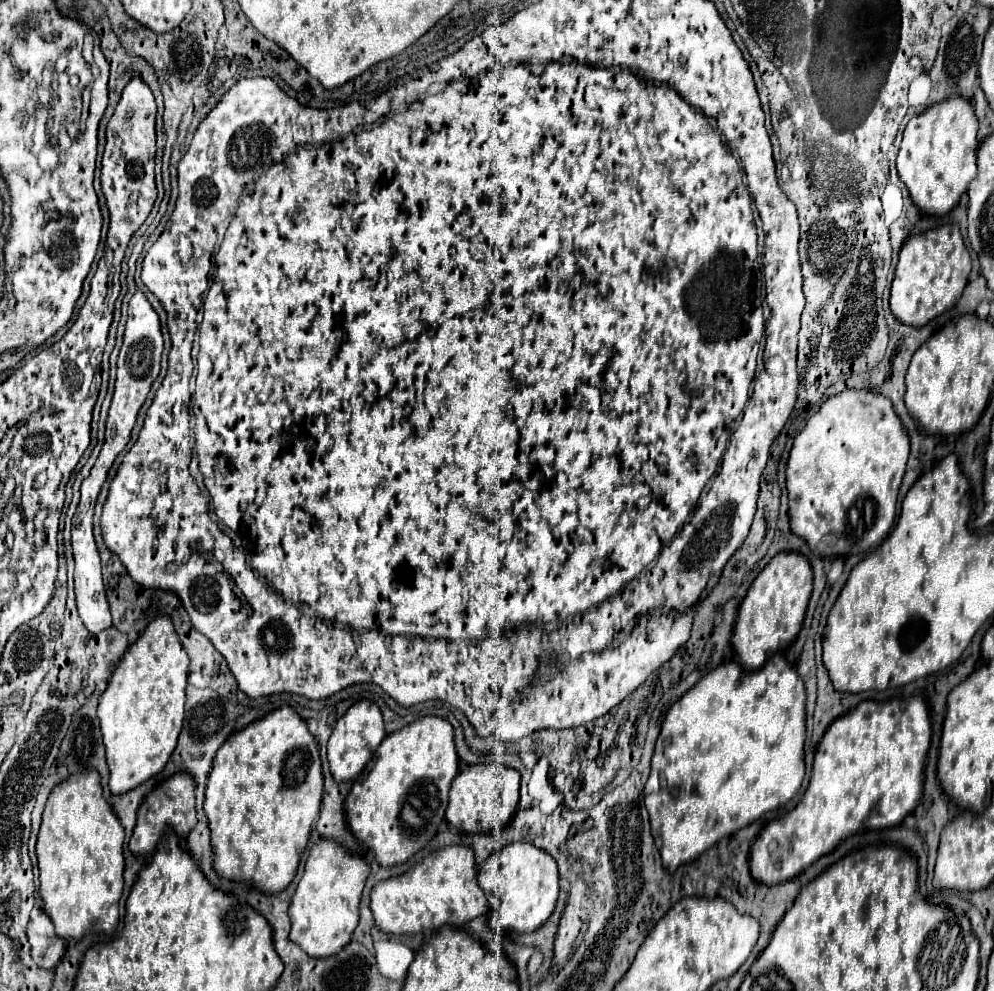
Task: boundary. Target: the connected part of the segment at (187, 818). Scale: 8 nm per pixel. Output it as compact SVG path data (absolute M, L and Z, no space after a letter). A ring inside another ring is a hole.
M180 771L180 773L174 773L170 779L166 779L152 793L146 795L146 799L142 801L142 805L138 809L136 827L134 827L134 833L130 839L130 851L134 855L150 855L156 849L156 843L162 837L166 825L172 825L178 837L184 837L190 833L190 829L196 825L194 789L196 789L196 785L194 785L194 779L190 777L190 773Z

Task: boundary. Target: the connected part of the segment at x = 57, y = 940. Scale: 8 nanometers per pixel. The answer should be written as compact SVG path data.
M38 913L36 917L30 919L30 923L28 923L28 941L32 945L34 963L38 967L44 967L44 969L54 969L60 963L62 955L66 953L66 941L54 933L54 925L52 925L52 921L46 913Z

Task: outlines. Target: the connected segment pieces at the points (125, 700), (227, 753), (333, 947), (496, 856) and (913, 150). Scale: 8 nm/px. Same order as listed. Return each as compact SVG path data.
M168 615L148 623L144 633L128 647L100 697L98 719L104 735L110 791L126 793L164 769L185 718L188 655Z
M292 707L274 709L268 715L252 721L242 731L230 735L214 757L204 799L204 811L210 823L216 853L214 869L218 869L218 875L234 881L250 881L264 893L278 893L286 889L296 875L312 825L318 819L322 785L324 779L318 743L308 731L306 721Z
M322 837L308 853L304 875L292 895L288 917L292 923L290 941L314 959L332 957L342 951L358 925L358 905L364 883L370 875L368 863L352 855L344 845L330 837Z
M518 841L512 845L506 845L504 849L494 852L484 861L484 865L478 870L478 884L486 893L489 912L488 924L491 929L504 929L504 931L516 931L516 933L530 933L536 931L546 919L554 913L558 903L558 867L556 861L542 849L534 847L532 843Z
M962 95L948 97L946 101L934 103L924 113L912 117L904 129L904 139L896 157L896 169L900 179L910 191L912 201L930 215L946 215L962 197L962 193L968 189L968 183L976 177L976 149L978 149L978 119L974 115L974 109L968 99Z

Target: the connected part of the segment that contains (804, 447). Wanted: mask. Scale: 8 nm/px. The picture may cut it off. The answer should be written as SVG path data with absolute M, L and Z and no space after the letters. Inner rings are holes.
M846 389L822 403L816 415L794 439L786 467L790 527L802 537L814 555L848 557L866 553L884 541L896 519L896 497L906 471L910 439L892 409L892 401L866 389Z

